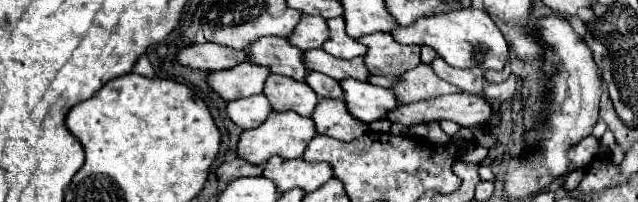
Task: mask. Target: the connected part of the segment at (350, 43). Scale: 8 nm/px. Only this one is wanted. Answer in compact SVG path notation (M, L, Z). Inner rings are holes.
M332 18L326 24L330 30L330 38L324 42L322 50L332 54L334 58L342 58L342 60L350 60L350 58L362 56L366 52L366 46L362 46L354 38L348 38L348 34L344 32L344 18Z

